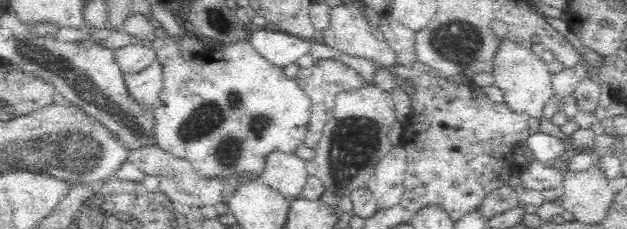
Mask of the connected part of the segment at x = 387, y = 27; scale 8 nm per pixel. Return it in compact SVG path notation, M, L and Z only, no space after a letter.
M385 17L380 20L380 34L395 52L397 64L412 66L419 62L416 55L416 33L402 26L394 17Z

